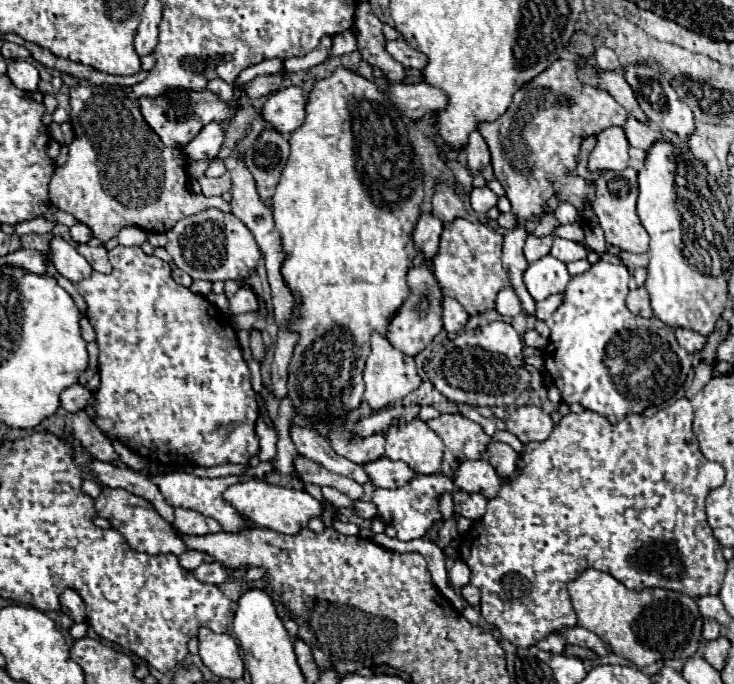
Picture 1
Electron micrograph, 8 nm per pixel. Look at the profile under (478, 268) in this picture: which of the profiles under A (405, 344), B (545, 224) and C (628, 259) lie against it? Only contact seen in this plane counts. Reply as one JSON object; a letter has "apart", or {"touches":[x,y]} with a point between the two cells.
{"A":{"touches":[437,281]},"B":"apart","C":"apart"}

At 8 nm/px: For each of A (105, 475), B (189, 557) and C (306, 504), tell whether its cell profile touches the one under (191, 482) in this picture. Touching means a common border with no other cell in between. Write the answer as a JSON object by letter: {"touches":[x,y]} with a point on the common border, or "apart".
{"A":{"touches":[161,493]},"B":"apart","C":{"touches":[232,505]}}

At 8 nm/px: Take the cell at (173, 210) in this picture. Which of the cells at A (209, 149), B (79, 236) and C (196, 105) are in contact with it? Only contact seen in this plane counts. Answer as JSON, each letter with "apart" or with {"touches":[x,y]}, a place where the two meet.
{"A":{"touches":[184,154]},"B":{"touches":[87,226]},"C":{"touches":[152,129]}}

